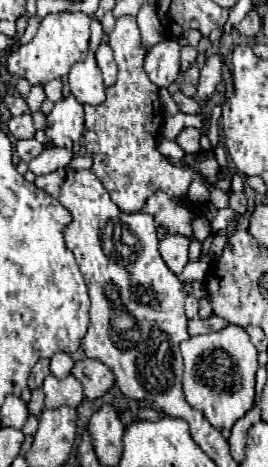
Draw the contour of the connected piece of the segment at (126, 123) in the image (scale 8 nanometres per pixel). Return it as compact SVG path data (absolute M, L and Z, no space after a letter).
M134 16L116 18L116 26L108 38L110 38L108 44L114 50L114 58L118 64L118 80L114 86L106 88L106 100L100 106L90 106L90 104L84 106L84 116L86 116L84 138L86 138L86 150L92 152L94 156L92 172L110 192L112 202L122 212L138 212L146 204L146 200L158 190L166 192L174 200L184 200L188 186L194 178L200 178L208 186L208 190L220 188L228 194L242 190L240 174L234 174L230 178L224 172L218 172L218 180L210 184L192 166L174 166L166 156L158 152L156 138L164 114L158 100L158 86L152 84L144 72L146 48L142 46L142 36L136 18Z

